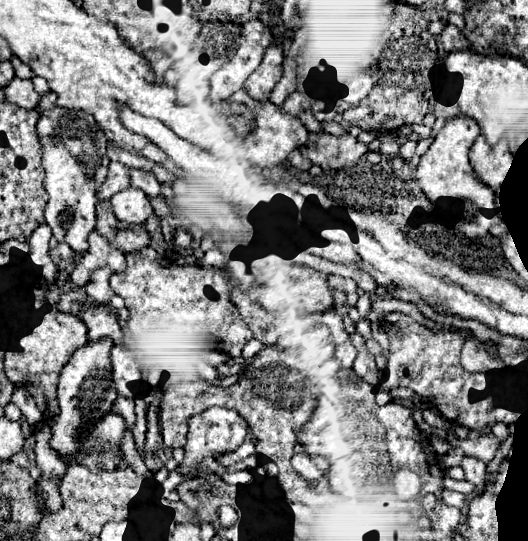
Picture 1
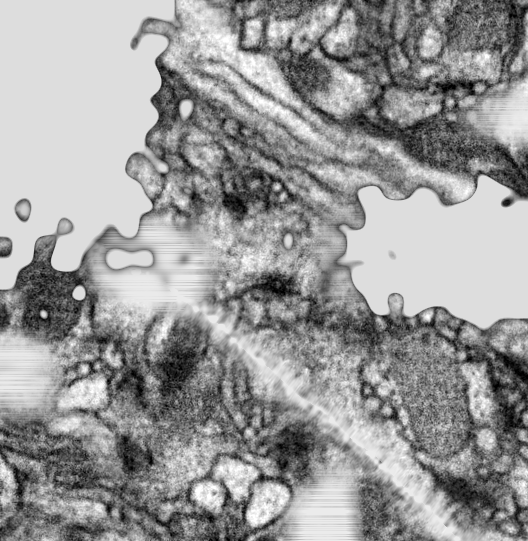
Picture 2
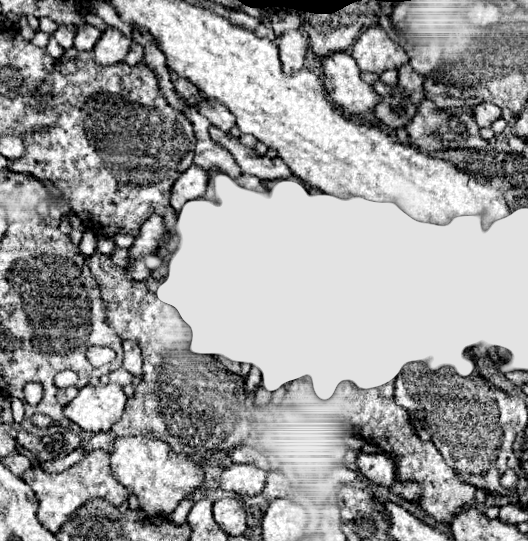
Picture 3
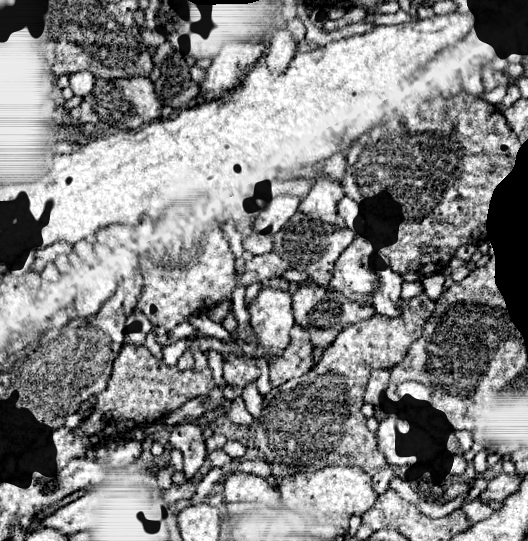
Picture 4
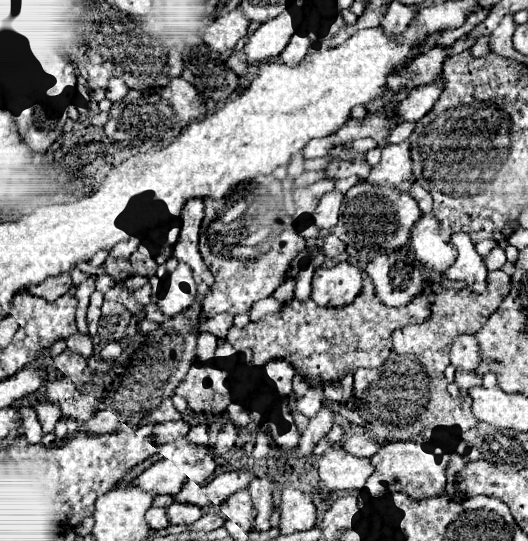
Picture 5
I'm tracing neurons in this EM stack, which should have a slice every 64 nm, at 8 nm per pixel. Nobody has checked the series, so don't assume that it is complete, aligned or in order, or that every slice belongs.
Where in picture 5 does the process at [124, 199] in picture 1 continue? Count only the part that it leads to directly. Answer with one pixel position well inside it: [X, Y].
[324, 216]

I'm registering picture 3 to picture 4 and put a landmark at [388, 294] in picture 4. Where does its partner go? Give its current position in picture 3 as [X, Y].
[134, 263]

